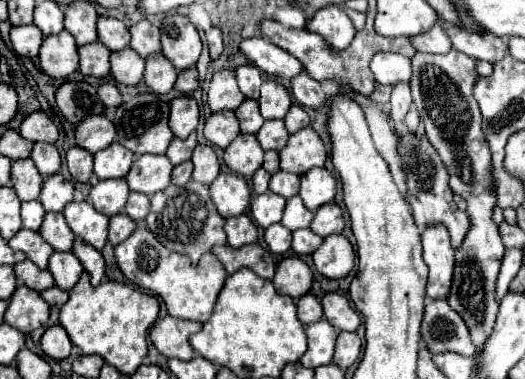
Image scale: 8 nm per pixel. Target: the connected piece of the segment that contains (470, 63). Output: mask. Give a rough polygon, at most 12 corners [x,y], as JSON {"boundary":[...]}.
{"boundary":[[412,57],[426,135],[466,201],[450,307],[480,349],[504,257],[476,59]]}

